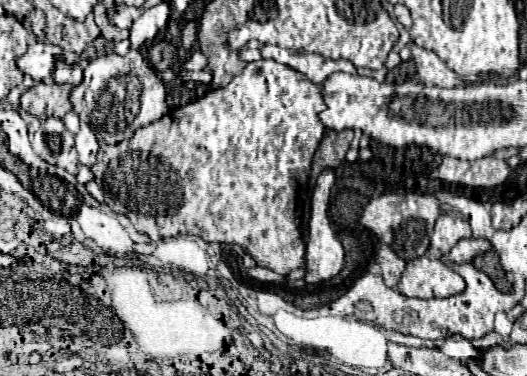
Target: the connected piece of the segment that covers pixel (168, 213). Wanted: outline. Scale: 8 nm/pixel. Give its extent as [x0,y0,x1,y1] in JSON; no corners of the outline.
[90,60,326,274]

